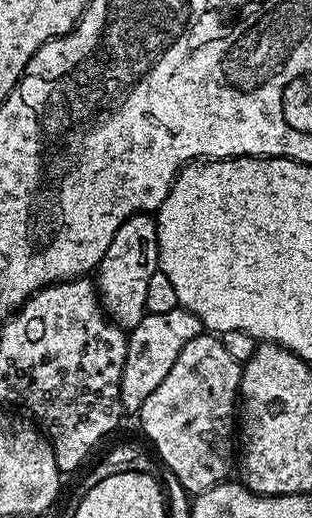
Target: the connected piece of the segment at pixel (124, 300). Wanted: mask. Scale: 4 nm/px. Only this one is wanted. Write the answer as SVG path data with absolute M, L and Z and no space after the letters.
M147 211L135 213L128 221L121 223L121 227L117 227L117 235L113 235L113 243L109 243L109 251L105 251L97 270L99 302L103 304L108 317L123 330L130 331L141 323L143 314L147 312L145 294L149 278L157 272L159 244L155 218Z

